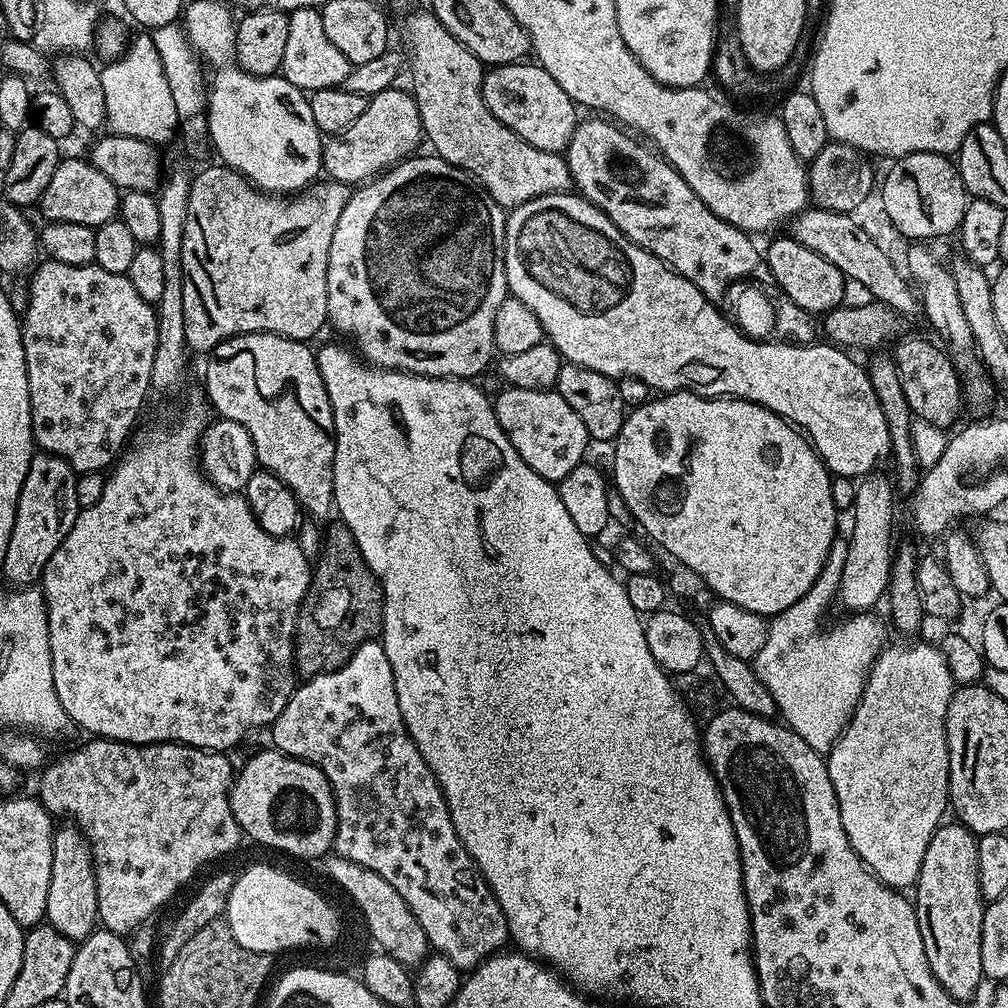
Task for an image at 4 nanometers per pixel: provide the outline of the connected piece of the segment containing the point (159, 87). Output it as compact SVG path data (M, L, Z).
M148 32L138 33L140 34L131 37L130 43L119 58L101 67L101 82L104 96L107 98L105 125L111 135L137 137L160 144L172 134L175 135L179 127L177 111L152 35Z

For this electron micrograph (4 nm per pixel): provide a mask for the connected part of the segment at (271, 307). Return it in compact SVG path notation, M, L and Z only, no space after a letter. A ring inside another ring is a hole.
M215 167L204 168L200 173L197 174L196 172L191 177L189 200L186 202L186 220L182 230L182 299L187 347L193 353L196 351L207 354L224 340L230 339L231 336L254 334L255 332L269 332L270 334L285 336L291 340L311 341L311 336L318 335L323 330L324 324L326 328L329 323L326 274L330 262L330 241L334 239L334 226L338 226L338 218L342 216L346 202L352 197L353 189L337 180L320 178L309 184L307 188L301 188L299 192L285 198L280 194L260 191L245 176L238 174L233 168Z

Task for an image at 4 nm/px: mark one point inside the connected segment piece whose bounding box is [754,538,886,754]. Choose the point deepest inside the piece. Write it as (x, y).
(816, 676)

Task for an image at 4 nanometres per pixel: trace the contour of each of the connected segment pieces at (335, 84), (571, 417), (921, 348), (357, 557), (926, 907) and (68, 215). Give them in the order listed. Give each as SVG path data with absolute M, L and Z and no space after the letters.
M320 9L294 10L288 13L288 21L290 30L286 37L286 50L282 53L279 75L284 76L286 82L301 88L305 94L341 87L345 78L350 74L352 63L339 52L334 42L330 42L322 26Z
M511 386L494 396L494 407L498 426L510 438L510 446L518 450L522 462L530 466L542 478L558 482L574 470L585 459L584 451L590 445L590 437L586 426L582 426L582 418L574 414L570 402L562 398L555 390L522 390Z
M908 336L897 342L896 349L891 349L890 355L896 363L898 382L902 382L902 394L906 394L913 417L948 430L962 409L962 377L956 371L949 353L940 348L935 348L920 336Z
M333 519L332 525L325 527L322 532L322 543L312 568L312 581L300 604L300 613L296 619L296 634L294 637L294 666L316 664L322 666L326 662L324 654L336 652L336 660L346 658L364 640L364 636L372 636L376 632L376 624L380 624L380 600L384 596L382 586L376 575L370 570L366 558L362 558L362 550L358 550L358 542L354 542L354 534L344 525L344 521Z
M959 822L941 823L936 829L936 833L930 838L930 846L926 846L926 858L922 858L922 866L920 867L920 876L916 879L914 885L914 903L916 905L916 917L918 918L918 930L922 930L922 946L926 946L926 962L930 962L930 970L934 974L934 978L938 978L938 982L945 988L955 1000L971 1001L970 998L980 988L980 983L985 983L985 977L982 970L982 922L986 901L980 883L978 882L978 846L977 835L975 832Z
M61 159L60 165L54 170L54 178L46 185L46 190L42 190L38 201L38 209L48 222L78 222L82 226L99 228L101 224L117 219L120 206L121 193L87 159L68 160Z

